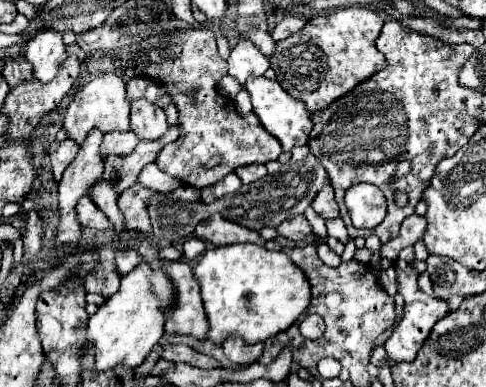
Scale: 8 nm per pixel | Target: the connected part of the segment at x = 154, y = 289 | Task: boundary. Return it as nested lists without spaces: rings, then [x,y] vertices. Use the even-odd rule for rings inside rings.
[[[141,261],[131,273],[127,273],[121,279],[121,287],[119,291],[109,297],[95,315],[89,317],[87,323],[87,339],[85,343],[93,343],[95,345],[95,371],[107,371],[113,369],[117,361],[123,361],[127,367],[139,367],[143,363],[143,359],[149,355],[149,351],[159,343],[159,339],[163,337],[163,325],[165,325],[165,317],[167,311],[175,305],[175,287],[169,279],[169,275],[165,275],[165,271],[161,269],[151,269],[149,263]]]

